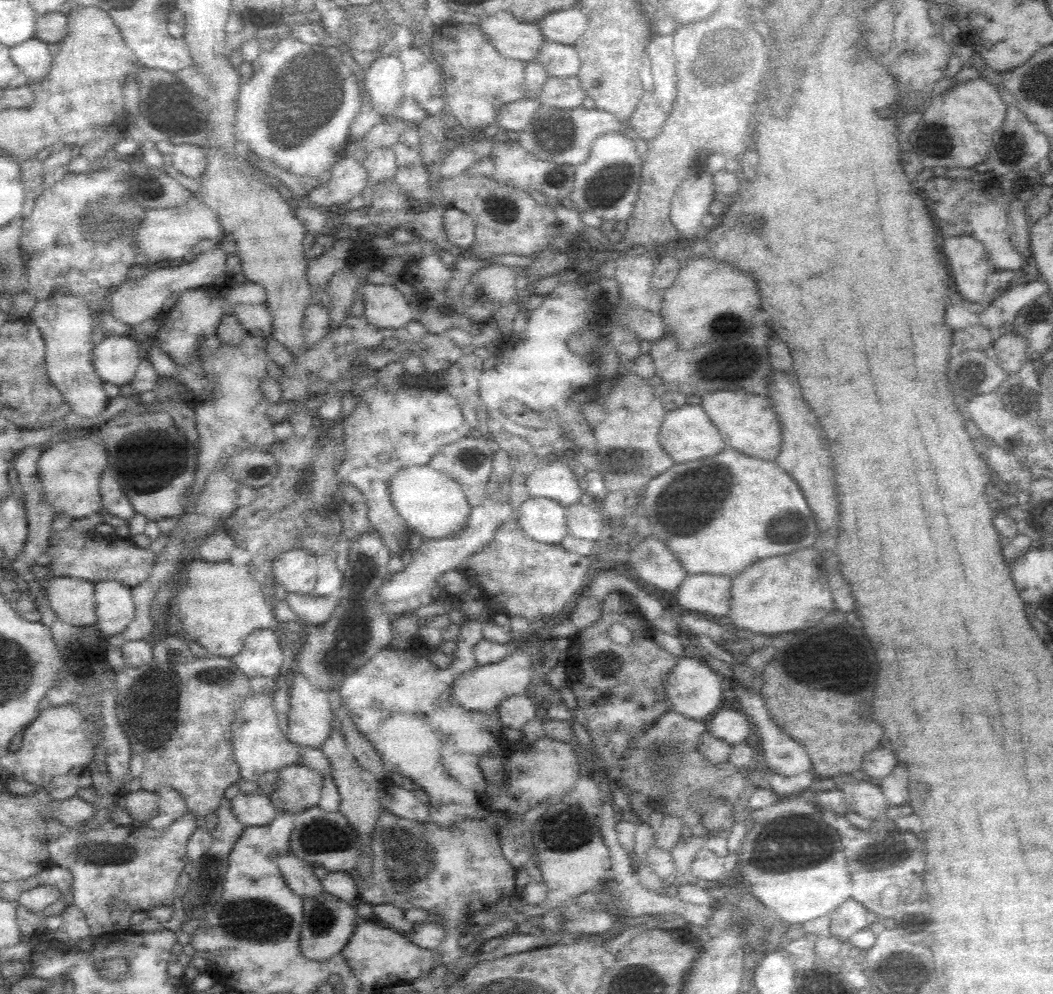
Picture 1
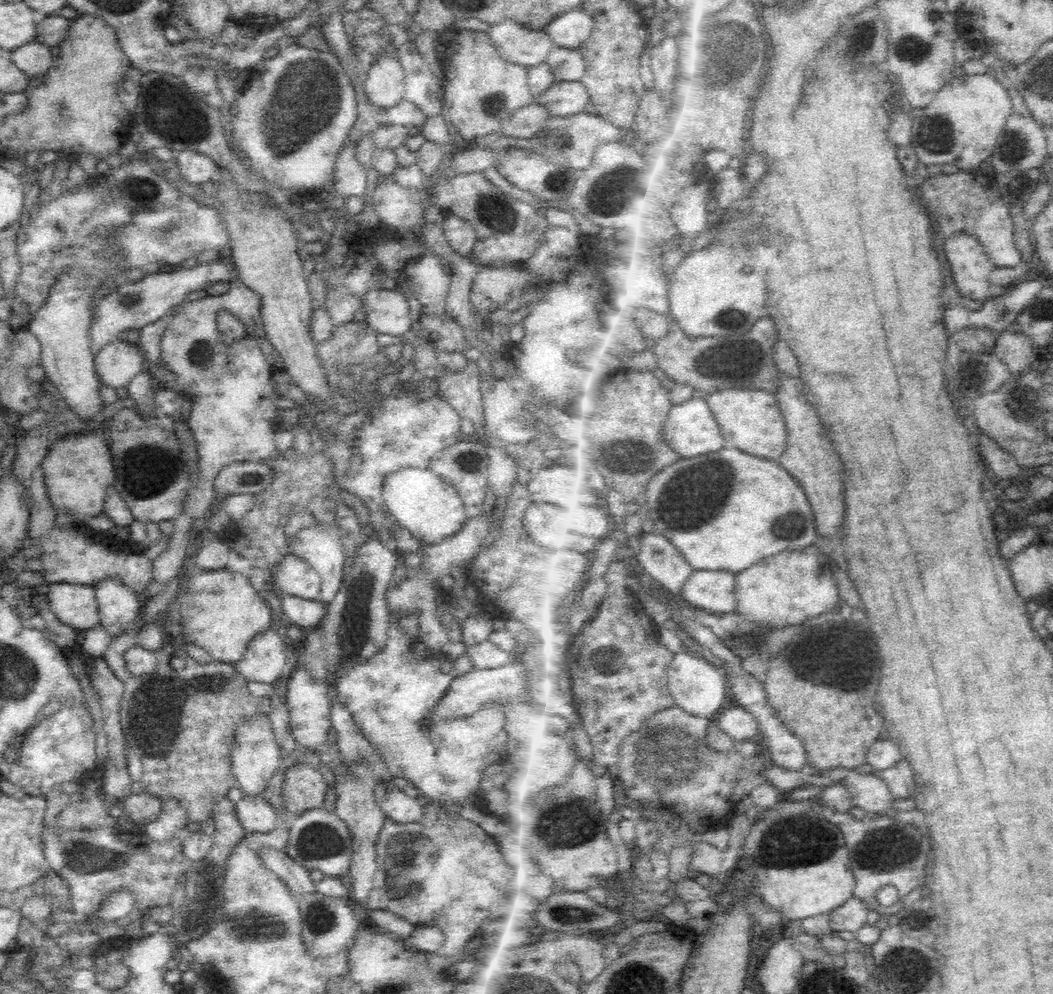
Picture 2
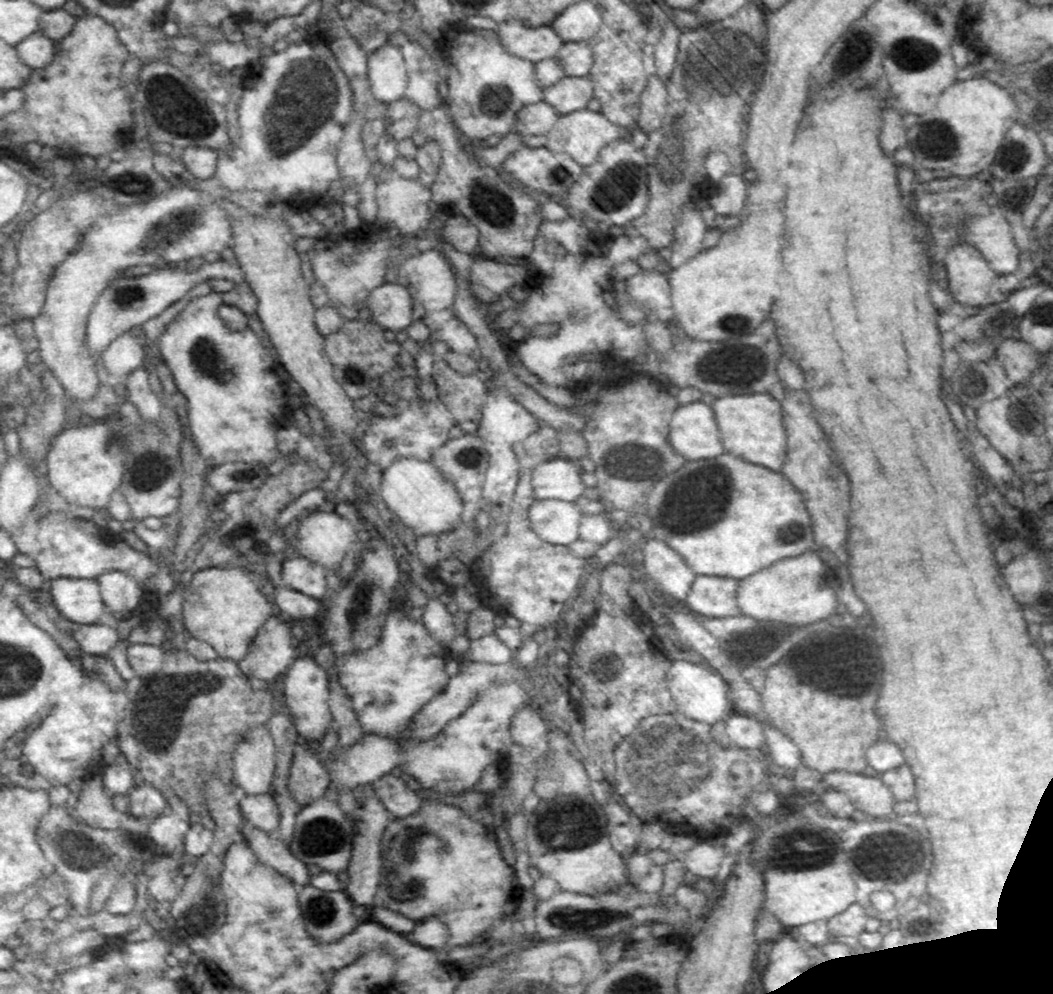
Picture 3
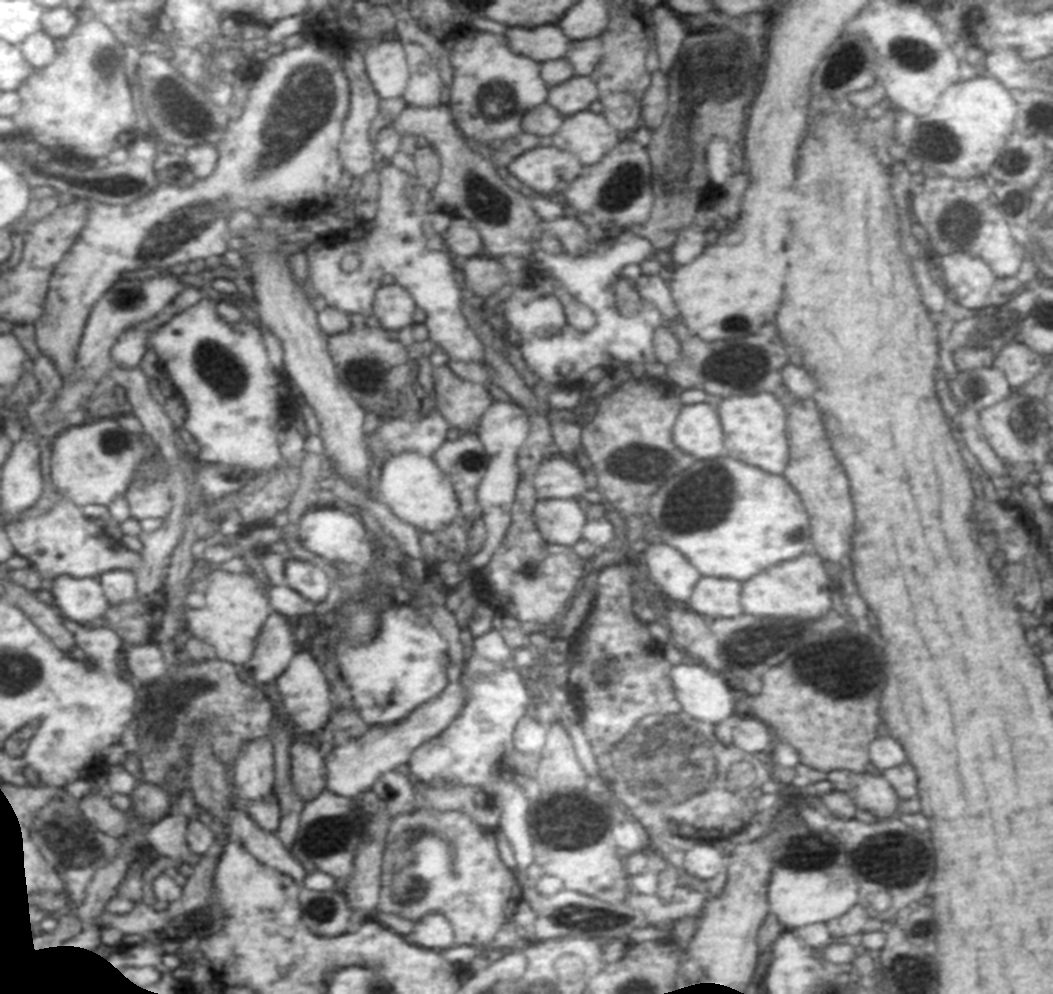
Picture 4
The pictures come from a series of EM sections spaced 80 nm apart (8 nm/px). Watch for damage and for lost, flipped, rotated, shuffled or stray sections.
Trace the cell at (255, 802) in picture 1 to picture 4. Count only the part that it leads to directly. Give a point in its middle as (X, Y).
(266, 811)

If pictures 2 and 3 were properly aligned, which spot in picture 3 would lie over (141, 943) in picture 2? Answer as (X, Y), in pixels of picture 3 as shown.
(142, 938)

